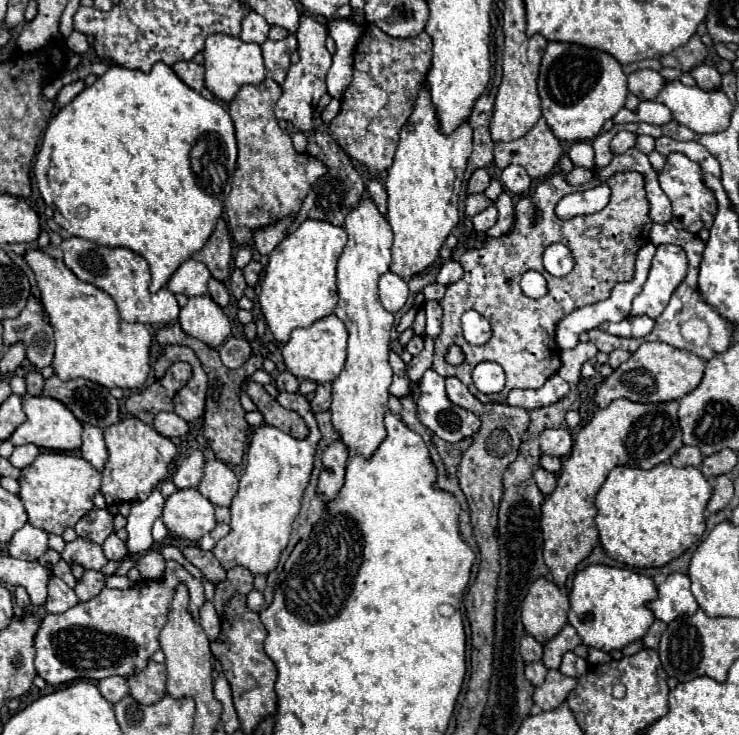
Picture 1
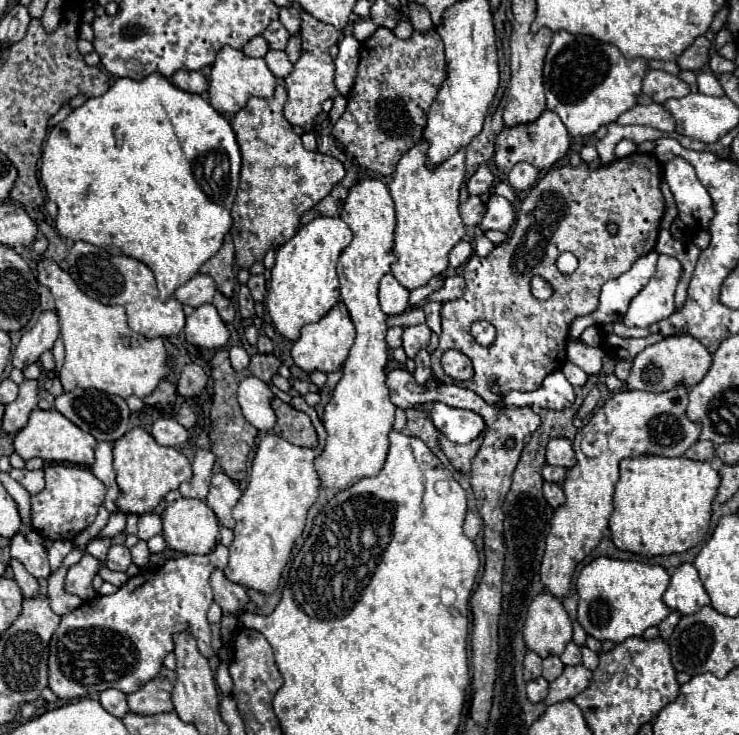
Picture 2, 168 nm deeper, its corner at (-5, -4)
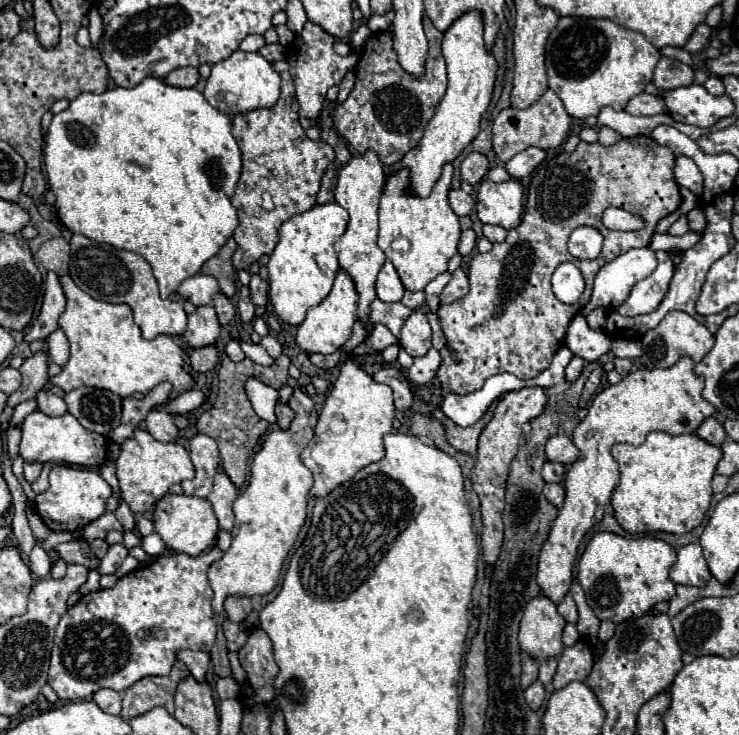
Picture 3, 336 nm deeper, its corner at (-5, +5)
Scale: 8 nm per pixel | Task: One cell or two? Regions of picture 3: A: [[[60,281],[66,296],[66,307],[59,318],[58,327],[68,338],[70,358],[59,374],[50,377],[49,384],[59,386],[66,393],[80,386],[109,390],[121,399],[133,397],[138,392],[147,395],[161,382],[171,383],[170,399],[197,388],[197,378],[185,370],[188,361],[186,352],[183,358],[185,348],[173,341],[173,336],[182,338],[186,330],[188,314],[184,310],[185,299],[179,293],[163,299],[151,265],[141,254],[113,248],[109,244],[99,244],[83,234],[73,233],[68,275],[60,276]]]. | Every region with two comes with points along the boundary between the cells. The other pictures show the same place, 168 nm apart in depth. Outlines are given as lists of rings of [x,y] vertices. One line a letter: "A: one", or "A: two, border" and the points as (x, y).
A: two, border (68, 274), (80, 289), (93, 298), (125, 303), (146, 339), (160, 334), (172, 337)

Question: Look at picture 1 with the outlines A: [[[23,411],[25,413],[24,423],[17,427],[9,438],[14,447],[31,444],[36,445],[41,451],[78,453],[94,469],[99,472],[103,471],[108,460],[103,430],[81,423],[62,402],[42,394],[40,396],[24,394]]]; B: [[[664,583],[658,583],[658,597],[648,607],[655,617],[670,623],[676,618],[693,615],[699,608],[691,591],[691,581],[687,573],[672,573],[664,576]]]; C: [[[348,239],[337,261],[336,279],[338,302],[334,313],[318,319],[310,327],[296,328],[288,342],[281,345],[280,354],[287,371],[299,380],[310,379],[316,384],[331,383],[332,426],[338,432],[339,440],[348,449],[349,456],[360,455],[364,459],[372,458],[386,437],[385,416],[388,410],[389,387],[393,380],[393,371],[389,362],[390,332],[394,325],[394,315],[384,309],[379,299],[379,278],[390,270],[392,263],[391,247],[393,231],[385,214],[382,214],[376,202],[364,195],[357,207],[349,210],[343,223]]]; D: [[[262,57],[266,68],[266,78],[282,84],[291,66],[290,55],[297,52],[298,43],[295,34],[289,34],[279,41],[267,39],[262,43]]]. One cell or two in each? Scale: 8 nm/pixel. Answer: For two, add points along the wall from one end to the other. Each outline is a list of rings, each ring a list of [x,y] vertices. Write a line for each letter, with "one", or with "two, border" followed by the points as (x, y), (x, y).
A: two, border (83, 424), (81, 446), (78, 452)
B: one
C: two, border (334, 312), (343, 323), (348, 333), (348, 338), (343, 367), (330, 382)
D: one

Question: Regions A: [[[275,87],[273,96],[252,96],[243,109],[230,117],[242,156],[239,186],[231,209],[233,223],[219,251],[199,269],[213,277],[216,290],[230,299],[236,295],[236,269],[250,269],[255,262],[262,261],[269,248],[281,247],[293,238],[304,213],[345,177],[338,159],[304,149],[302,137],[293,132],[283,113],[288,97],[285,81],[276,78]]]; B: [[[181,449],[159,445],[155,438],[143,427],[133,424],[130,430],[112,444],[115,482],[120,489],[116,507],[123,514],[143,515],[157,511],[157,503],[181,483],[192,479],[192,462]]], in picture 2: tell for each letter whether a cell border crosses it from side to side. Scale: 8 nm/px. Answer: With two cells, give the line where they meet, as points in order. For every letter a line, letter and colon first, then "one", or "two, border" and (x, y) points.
A: two, border (229, 233), (233, 244), (233, 263), (235, 269)
B: one

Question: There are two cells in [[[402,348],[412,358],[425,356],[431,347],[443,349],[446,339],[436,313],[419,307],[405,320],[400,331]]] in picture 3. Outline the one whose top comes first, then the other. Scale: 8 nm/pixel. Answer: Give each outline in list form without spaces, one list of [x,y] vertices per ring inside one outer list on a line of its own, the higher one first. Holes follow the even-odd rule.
[[[419,307],[405,320],[400,331],[402,348],[412,358],[425,356],[432,347],[432,329],[426,309]]]
[[[426,310],[426,313],[432,329],[432,347],[441,351],[446,345],[446,339],[441,328],[440,320],[436,313],[430,312],[430,310]]]

